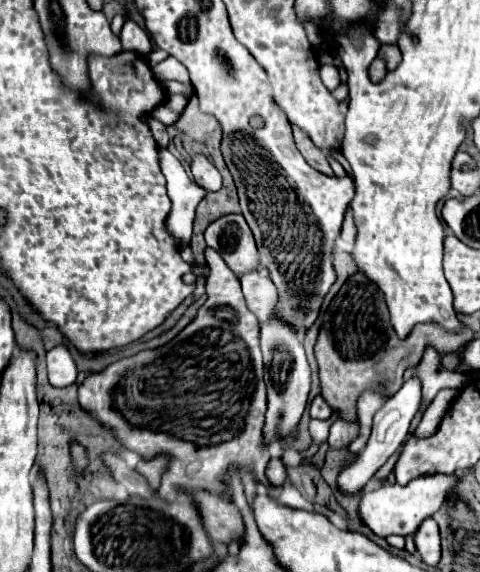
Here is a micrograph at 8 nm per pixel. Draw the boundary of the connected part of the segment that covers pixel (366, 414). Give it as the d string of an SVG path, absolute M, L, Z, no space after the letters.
M368 390L368 392L364 392L364 394L360 396L360 400L358 400L360 432L358 432L356 440L348 446L348 452L350 452L350 454L358 454L358 452L364 448L364 444L366 444L366 440L368 440L368 436L370 436L372 416L374 416L374 412L376 412L376 410L378 410L384 402L386 402L386 398L382 398L382 396L380 396L380 392L376 394L376 392Z

